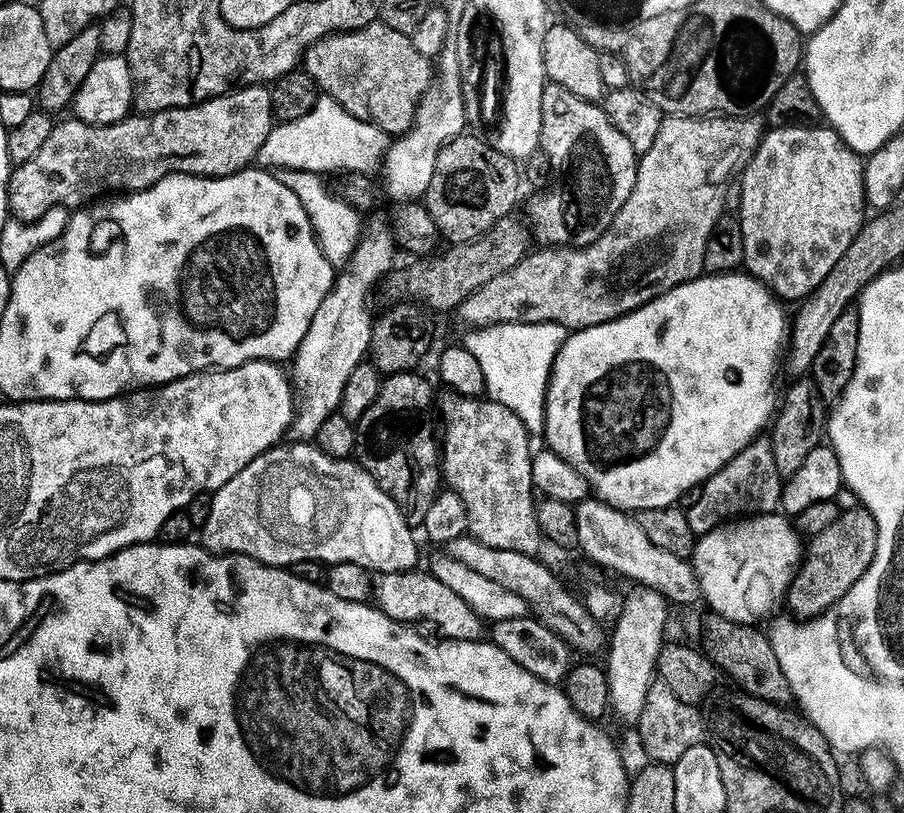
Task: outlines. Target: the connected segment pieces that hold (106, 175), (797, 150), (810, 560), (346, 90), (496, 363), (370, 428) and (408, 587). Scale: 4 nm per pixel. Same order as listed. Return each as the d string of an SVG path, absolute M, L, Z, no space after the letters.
M264 86L238 88L204 104L195 104L192 108L171 108L151 118L132 114L127 120L105 128L95 128L93 124L68 118L65 124L60 122L55 125L46 146L38 151L36 158L13 171L12 181L8 184L8 206L15 219L31 222L41 219L52 207L79 210L113 194L145 192L168 176L232 176L257 163L273 127L272 93Z
M831 126L769 131L752 159L747 161L744 175L742 172L739 177L742 198L738 219L742 226L743 267L747 275L762 281L784 302L803 302L816 292L830 278L830 270L842 262L846 250L850 250L866 223L864 166L860 153L848 148Z
M861 506L854 511L841 513L826 531L811 539L786 593L786 605L797 621L816 620L840 603L873 565L874 555L877 554L877 538L877 523Z
M379 22L354 32L342 32L326 36L316 44L311 44L302 57L303 71L314 78L317 88L323 95L329 95L354 118L382 129L392 138L407 134L415 123L415 115L423 94L432 83L431 59L415 50L412 39Z
M505 324L499 328L482 328L471 333L466 346L486 374L486 396L506 406L536 438L544 435L544 412L548 408L548 384L562 346L568 341L569 329L561 324Z
M411 371L387 377L378 402L356 425L355 459L397 503L413 530L423 529L426 514L442 491L436 393L420 374Z
M415 570L406 573L386 573L374 584L374 600L381 612L399 624L420 626L425 620L432 628L437 628L445 640L458 642L480 642L486 636L486 621L474 612L462 594L454 594L431 571Z

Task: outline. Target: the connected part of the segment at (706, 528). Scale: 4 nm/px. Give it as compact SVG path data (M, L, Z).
M766 438L756 440L703 485L700 503L687 511L693 537L705 536L731 520L775 513L782 504L783 485L784 481L774 464L771 441Z

